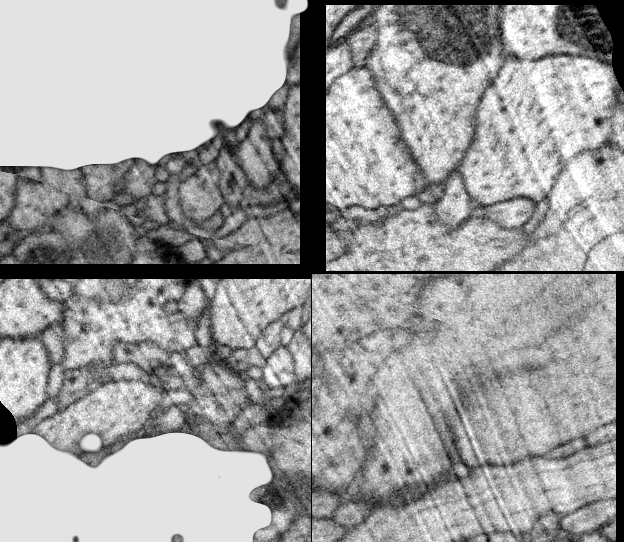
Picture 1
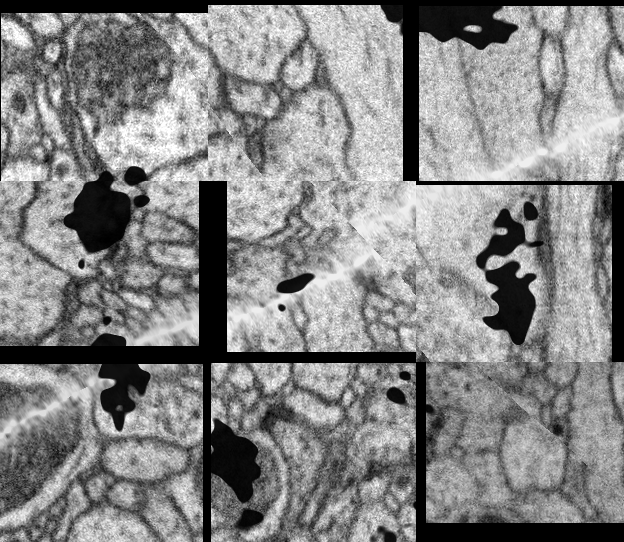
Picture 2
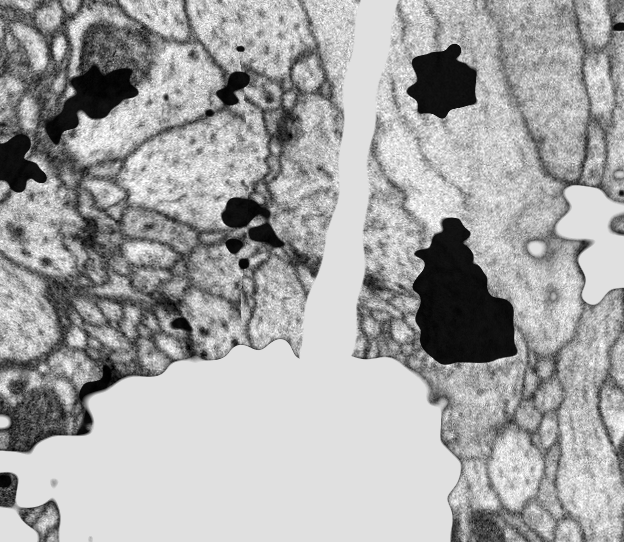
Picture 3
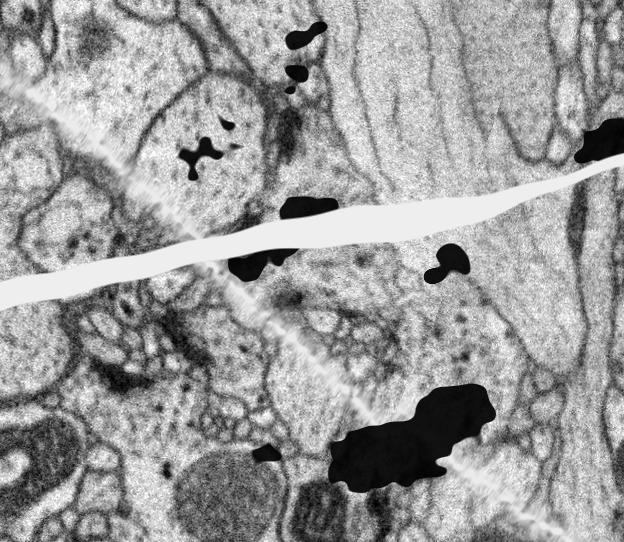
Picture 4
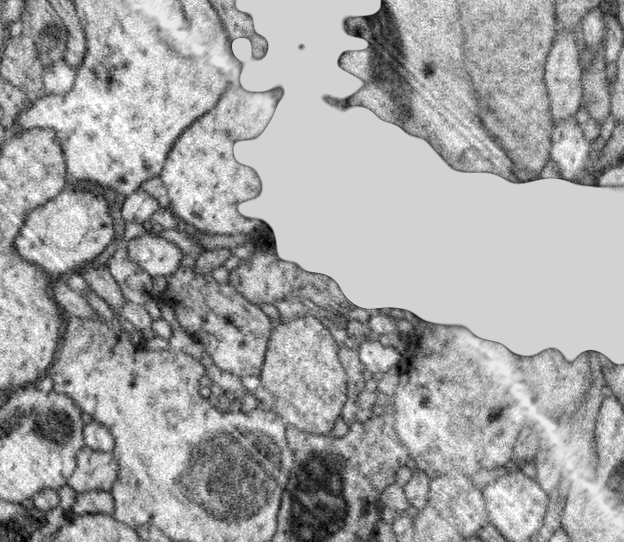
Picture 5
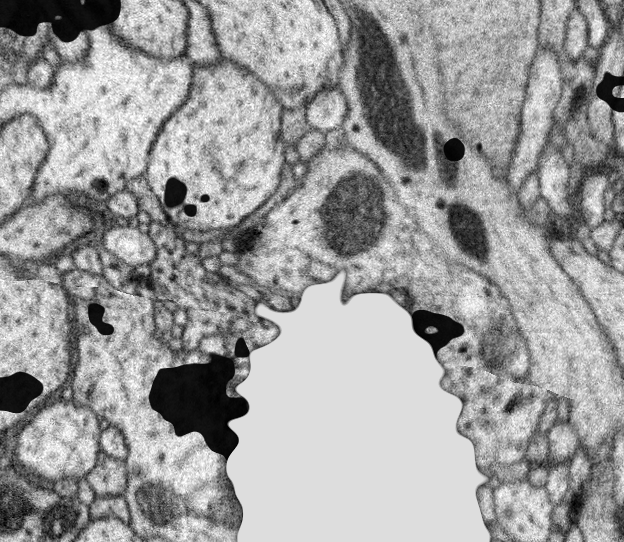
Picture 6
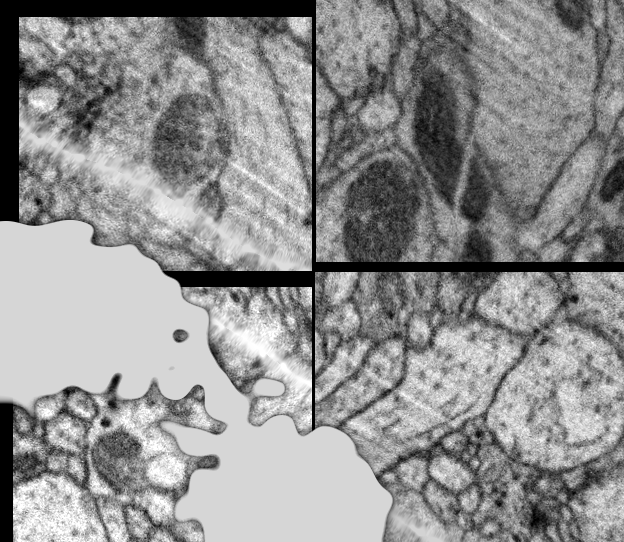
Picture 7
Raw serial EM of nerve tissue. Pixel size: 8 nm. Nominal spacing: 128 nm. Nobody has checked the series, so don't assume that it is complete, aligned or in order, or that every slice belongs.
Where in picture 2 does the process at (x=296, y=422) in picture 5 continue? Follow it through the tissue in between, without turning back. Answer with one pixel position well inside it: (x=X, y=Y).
(x=337, y=345)

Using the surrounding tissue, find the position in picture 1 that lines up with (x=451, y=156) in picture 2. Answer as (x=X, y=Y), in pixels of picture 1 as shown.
(x=481, y=369)

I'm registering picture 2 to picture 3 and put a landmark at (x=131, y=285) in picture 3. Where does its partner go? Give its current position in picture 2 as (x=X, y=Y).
(x=140, y=280)

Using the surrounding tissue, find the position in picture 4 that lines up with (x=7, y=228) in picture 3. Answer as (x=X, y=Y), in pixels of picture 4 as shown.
(x=47, y=232)

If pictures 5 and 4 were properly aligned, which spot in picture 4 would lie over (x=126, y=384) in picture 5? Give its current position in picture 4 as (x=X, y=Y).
(x=127, y=411)

